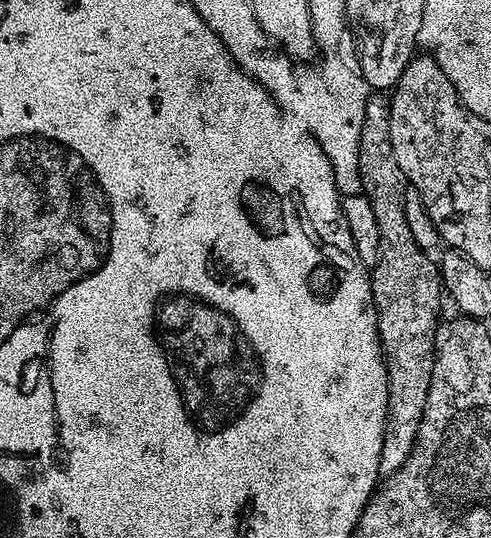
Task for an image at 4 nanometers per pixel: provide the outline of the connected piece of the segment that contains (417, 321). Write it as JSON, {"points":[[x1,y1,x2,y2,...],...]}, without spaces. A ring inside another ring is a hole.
{"points":[[369,95,366,102,358,170,360,191,369,202,380,235,380,253,376,264,370,268,370,275,376,325,380,331,380,351,388,371,388,420,384,424,380,471,391,474,397,472,410,457,426,406,442,285,437,261,421,250,418,242,414,242,414,234,410,234,410,226,406,223,406,181,390,146,388,104,385,97,383,100,380,96,383,95]]}

